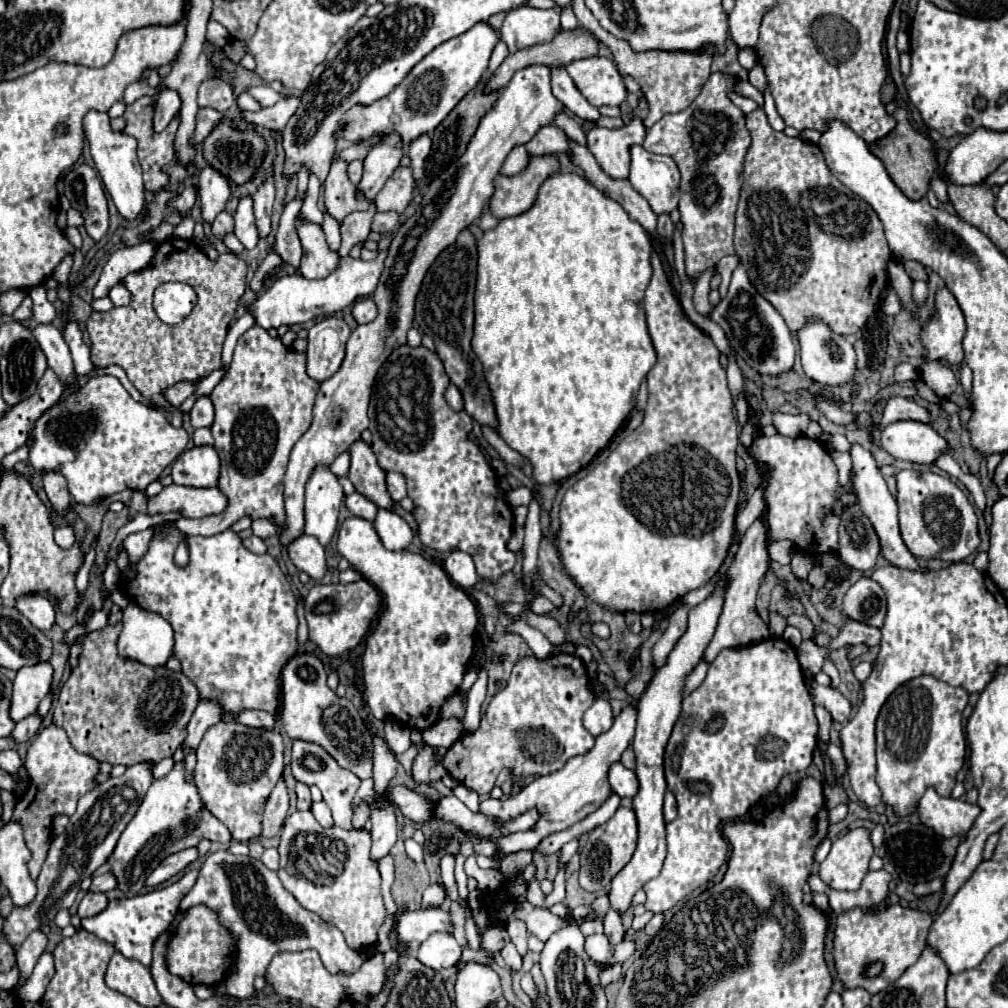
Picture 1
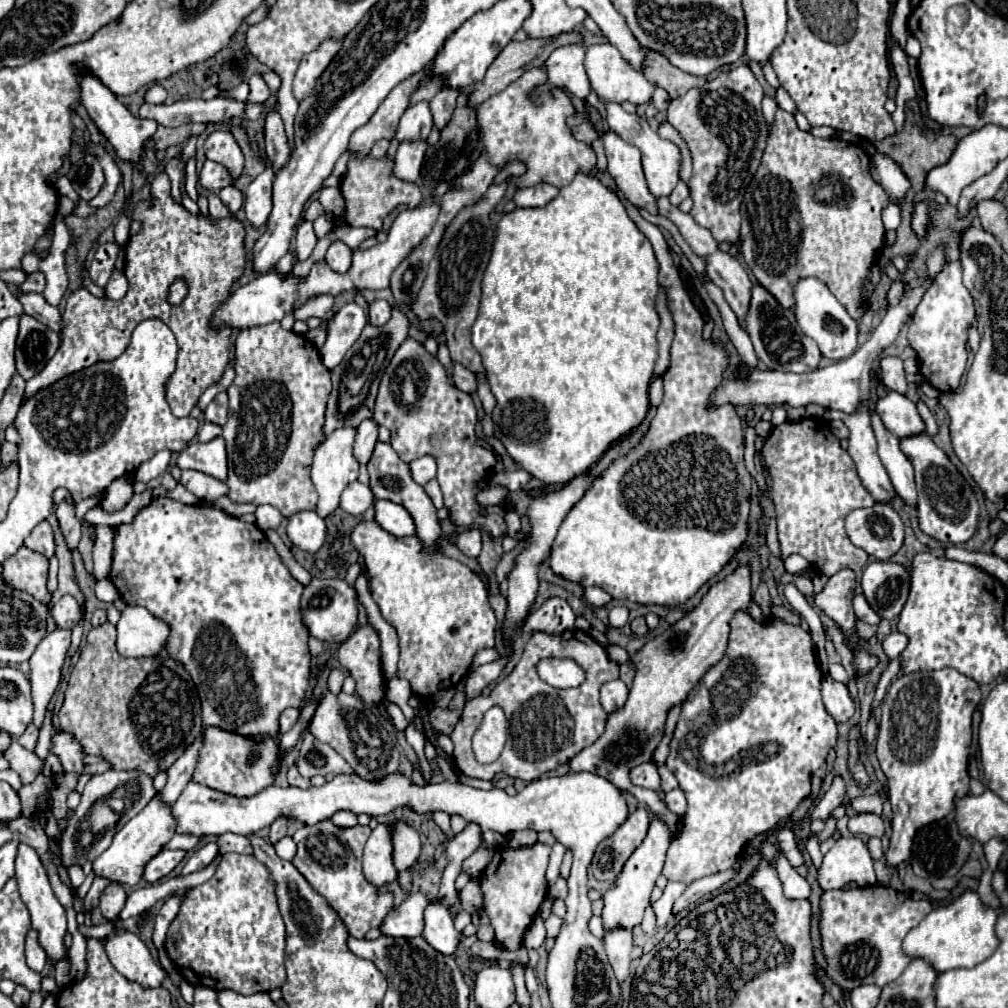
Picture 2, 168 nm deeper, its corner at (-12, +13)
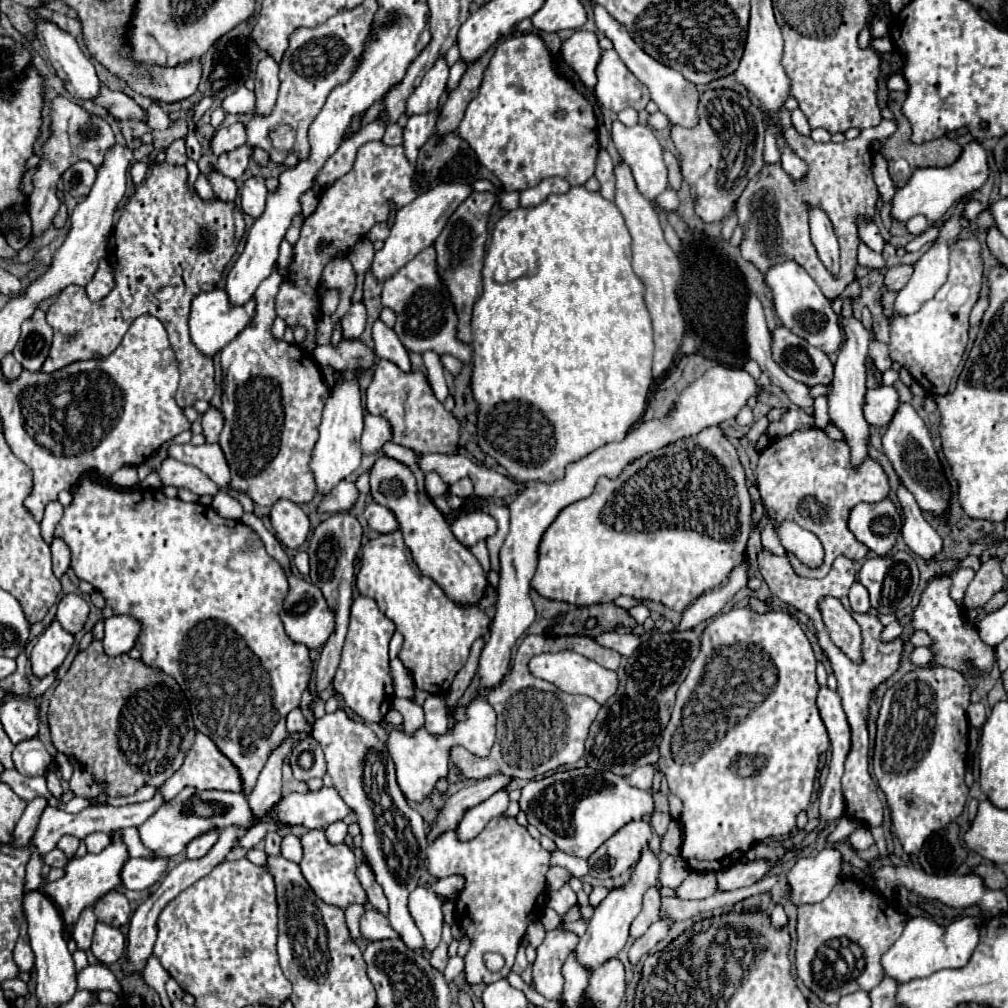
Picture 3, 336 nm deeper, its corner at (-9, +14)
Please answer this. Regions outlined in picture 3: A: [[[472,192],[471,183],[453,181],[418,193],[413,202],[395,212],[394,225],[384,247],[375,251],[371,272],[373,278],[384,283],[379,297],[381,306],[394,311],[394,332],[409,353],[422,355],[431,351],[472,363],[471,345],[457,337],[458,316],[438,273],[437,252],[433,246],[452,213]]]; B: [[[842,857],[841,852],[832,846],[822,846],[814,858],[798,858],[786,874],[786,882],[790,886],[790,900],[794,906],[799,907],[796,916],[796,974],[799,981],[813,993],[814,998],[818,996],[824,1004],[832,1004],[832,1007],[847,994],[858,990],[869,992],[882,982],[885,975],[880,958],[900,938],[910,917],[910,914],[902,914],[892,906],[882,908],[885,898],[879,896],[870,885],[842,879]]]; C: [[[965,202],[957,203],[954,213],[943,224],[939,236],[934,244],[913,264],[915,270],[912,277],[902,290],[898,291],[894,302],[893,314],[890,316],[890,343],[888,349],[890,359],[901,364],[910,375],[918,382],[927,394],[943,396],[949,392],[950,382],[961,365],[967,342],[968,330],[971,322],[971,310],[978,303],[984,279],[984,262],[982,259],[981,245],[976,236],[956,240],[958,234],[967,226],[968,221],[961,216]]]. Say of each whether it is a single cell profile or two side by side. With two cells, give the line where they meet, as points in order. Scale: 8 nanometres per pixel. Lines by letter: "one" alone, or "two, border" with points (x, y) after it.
A: two, border (432, 245), (424, 247), (383, 281)
B: two, border (841, 878), (820, 901), (798, 906)
C: two, border (955, 239), (949, 245), (948, 273), (943, 284), (913, 313), (894, 315)

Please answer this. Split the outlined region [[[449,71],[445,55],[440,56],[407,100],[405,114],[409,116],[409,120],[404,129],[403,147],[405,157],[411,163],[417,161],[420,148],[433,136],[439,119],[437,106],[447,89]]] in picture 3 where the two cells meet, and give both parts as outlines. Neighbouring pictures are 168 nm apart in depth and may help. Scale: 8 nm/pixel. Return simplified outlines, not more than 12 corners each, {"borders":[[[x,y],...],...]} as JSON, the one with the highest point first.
{"borders":[[[445,55],[408,98],[405,114],[437,109],[447,89]],[[438,109],[409,116],[403,134],[405,157],[417,161],[433,136]]]}

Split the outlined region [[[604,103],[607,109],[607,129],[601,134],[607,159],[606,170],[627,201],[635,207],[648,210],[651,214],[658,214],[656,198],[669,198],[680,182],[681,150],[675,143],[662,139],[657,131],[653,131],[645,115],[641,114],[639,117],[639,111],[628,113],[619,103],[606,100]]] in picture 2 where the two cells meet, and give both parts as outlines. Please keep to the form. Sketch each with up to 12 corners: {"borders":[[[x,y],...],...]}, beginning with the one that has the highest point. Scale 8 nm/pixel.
{"borders":[[[604,100],[607,129],[641,151],[649,192],[669,198],[680,182],[679,147],[639,111]],[[615,131],[601,134],[606,170],[635,207],[658,214],[641,151]]]}

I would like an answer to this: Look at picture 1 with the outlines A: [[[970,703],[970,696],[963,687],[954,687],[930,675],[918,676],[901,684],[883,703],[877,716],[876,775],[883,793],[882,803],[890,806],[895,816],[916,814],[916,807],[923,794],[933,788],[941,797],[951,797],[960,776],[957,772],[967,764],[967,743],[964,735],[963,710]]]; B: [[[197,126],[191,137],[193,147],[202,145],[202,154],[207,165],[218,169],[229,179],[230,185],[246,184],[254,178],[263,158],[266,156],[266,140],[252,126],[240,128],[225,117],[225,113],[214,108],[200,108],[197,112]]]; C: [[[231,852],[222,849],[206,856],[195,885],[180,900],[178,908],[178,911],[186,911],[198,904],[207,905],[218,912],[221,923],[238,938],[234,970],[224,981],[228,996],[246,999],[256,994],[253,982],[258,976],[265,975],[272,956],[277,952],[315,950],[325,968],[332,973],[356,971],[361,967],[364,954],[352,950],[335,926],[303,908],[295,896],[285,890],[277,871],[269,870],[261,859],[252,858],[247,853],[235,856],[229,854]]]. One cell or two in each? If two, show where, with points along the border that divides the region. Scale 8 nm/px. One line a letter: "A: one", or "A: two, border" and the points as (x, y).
A: one
B: two, border (226, 118), (204, 138), (201, 142), (202, 144)
C: one

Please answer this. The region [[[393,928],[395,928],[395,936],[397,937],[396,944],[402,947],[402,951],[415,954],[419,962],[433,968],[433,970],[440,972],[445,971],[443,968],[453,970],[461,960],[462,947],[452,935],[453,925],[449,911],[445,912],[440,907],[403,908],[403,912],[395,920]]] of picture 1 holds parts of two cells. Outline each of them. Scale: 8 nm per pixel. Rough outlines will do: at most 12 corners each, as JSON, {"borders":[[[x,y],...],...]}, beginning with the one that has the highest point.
{"borders":[[[406,909],[395,920],[397,943],[412,955],[433,932],[453,933],[449,911]],[[433,932],[417,950],[423,965],[443,972],[461,960],[452,933]]]}

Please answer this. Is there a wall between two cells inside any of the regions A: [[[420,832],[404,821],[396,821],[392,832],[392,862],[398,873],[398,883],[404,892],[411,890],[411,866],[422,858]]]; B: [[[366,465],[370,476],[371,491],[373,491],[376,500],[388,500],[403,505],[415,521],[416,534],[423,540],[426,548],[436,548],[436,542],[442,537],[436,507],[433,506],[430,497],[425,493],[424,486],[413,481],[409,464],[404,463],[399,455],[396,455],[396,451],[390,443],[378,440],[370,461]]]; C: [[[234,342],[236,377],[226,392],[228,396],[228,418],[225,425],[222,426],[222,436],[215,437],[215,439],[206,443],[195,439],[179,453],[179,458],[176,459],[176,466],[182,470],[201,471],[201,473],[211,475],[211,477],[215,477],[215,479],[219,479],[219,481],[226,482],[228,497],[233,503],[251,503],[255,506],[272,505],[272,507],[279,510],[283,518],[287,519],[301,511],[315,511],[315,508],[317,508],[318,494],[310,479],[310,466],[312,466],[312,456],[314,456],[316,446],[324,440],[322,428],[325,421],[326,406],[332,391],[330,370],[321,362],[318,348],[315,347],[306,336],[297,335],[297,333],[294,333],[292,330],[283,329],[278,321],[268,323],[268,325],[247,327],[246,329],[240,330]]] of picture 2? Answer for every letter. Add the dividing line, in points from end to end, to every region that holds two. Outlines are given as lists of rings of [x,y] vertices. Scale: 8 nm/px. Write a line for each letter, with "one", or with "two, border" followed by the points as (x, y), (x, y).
A: one
B: one
C: two, border (222, 436), (227, 457), (226, 481)

